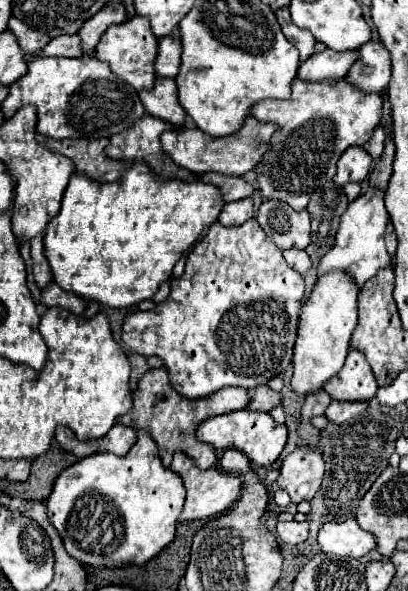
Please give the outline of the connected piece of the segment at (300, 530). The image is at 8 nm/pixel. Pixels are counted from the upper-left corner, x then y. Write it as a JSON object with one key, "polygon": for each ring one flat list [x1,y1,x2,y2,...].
{"polygon":[[278,523,278,537,288,545,298,545,308,537,308,523]]}

